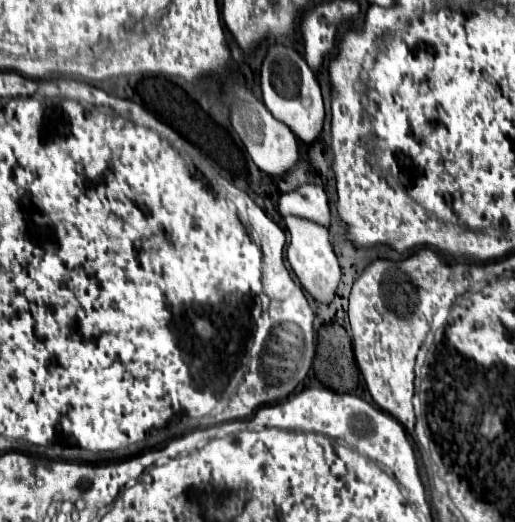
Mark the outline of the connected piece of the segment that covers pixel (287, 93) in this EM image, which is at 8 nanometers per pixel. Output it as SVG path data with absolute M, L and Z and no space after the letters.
M272 45L268 49L266 59L262 61L262 95L266 97L266 107L268 111L284 123L300 141L304 143L314 143L324 125L324 103L322 103L322 93L320 85L306 65L306 61L286 45Z

